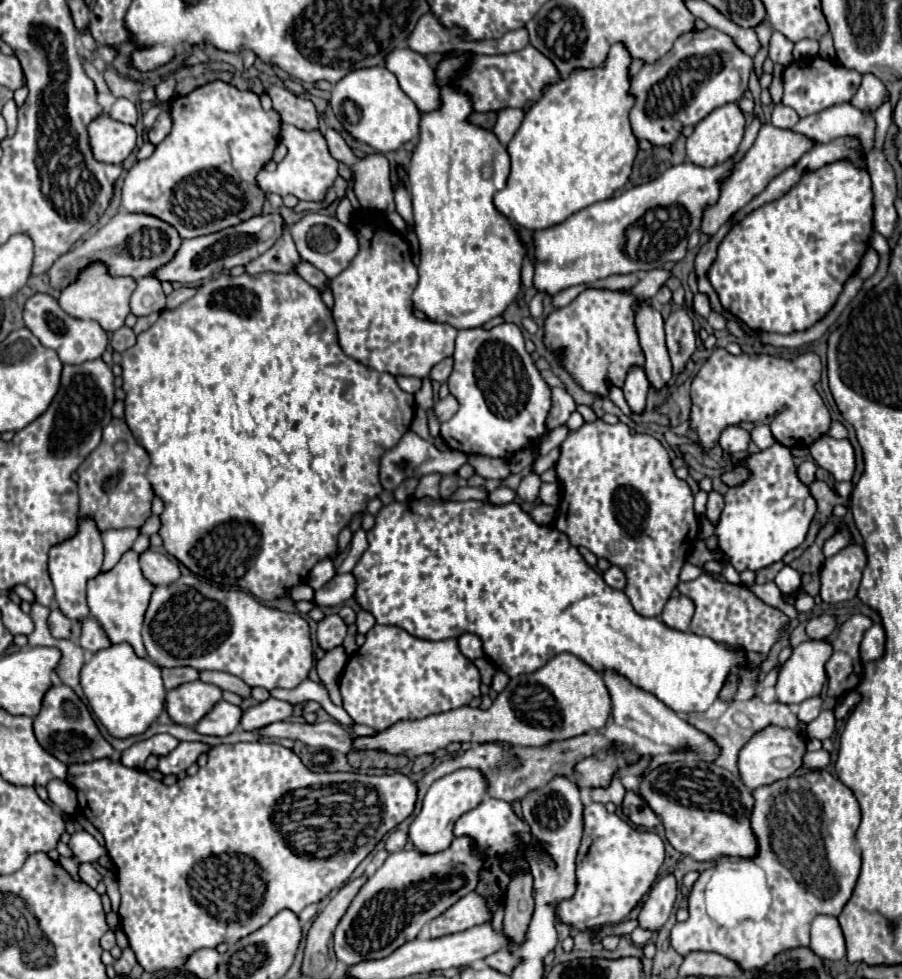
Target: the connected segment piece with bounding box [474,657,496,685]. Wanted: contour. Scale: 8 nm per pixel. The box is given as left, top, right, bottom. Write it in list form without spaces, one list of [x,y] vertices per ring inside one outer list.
[[[480,657],[480,659],[476,659],[476,661],[474,661],[474,665],[478,667],[478,671],[480,671],[480,675],[482,675],[482,681],[484,681],[486,685],[490,685],[492,675],[496,673],[494,663],[492,663],[488,657]]]

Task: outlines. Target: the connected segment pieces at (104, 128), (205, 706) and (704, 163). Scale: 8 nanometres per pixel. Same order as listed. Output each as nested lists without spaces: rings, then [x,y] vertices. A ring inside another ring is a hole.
[[[100,113],[88,125],[90,149],[96,161],[120,165],[136,147],[136,131],[112,119],[108,113]]]
[[[202,681],[184,683],[166,695],[166,711],[178,725],[196,727],[198,721],[210,713],[210,709],[222,699],[222,691],[216,685]]]
[[[726,103],[722,107],[716,107],[694,127],[694,133],[686,139],[688,159],[700,167],[714,167],[724,163],[728,157],[732,157],[738,151],[738,145],[744,137],[744,125],[746,119],[736,103]]]

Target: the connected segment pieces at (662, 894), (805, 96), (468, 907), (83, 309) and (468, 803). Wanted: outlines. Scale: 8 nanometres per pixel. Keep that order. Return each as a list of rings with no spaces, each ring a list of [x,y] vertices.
[[[674,875],[660,877],[652,885],[652,889],[650,889],[640,913],[638,913],[640,927],[650,929],[650,931],[660,931],[660,927],[666,923],[666,919],[668,919],[668,915],[672,911],[676,891],[678,889],[676,889]]]
[[[808,57],[802,61],[794,61],[784,69],[784,97],[782,103],[792,107],[800,117],[814,115],[826,107],[836,103],[846,103],[854,97],[860,87],[860,73],[846,69],[842,65],[834,65],[822,57]]]
[[[468,893],[452,907],[448,907],[442,915],[432,919],[430,933],[432,937],[442,937],[442,935],[470,929],[474,925],[488,923],[488,919],[490,915],[488,911],[484,911],[484,899],[480,899],[480,895],[476,893]]]
[[[92,261],[78,273],[76,281],[72,281],[60,291],[58,303],[68,315],[78,319],[94,319],[102,325],[104,331],[112,333],[124,325],[124,319],[130,313],[128,301],[134,289],[136,281],[132,277],[114,277],[110,275],[110,269],[104,261]]]
[[[464,769],[464,771],[454,771],[452,775],[438,779],[428,789],[428,793],[424,797],[422,811],[412,821],[412,825],[408,829],[408,841],[414,845],[416,851],[420,851],[424,855],[434,855],[434,853],[446,851],[452,845],[452,839],[454,839],[454,835],[452,835],[454,823],[464,813],[474,809],[484,797],[486,797],[486,783],[484,783],[484,777],[480,775],[480,771]]]

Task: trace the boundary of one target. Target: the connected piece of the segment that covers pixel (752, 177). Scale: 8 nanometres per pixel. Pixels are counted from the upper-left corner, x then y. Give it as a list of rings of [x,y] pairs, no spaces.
[[[764,123],[760,127],[760,133],[754,141],[754,145],[750,147],[750,151],[744,155],[744,159],[734,167],[732,175],[724,181],[722,185],[722,193],[720,199],[716,203],[716,207],[708,207],[704,211],[704,221],[702,221],[702,233],[706,235],[714,235],[738,209],[742,209],[752,197],[756,197],[760,191],[764,191],[764,187],[776,177],[780,175],[780,171],[792,167],[792,163],[796,163],[796,159],[800,159],[800,155],[804,155],[806,151],[810,151],[812,147],[816,147],[816,143],[796,131],[790,129],[778,129],[770,123]]]

